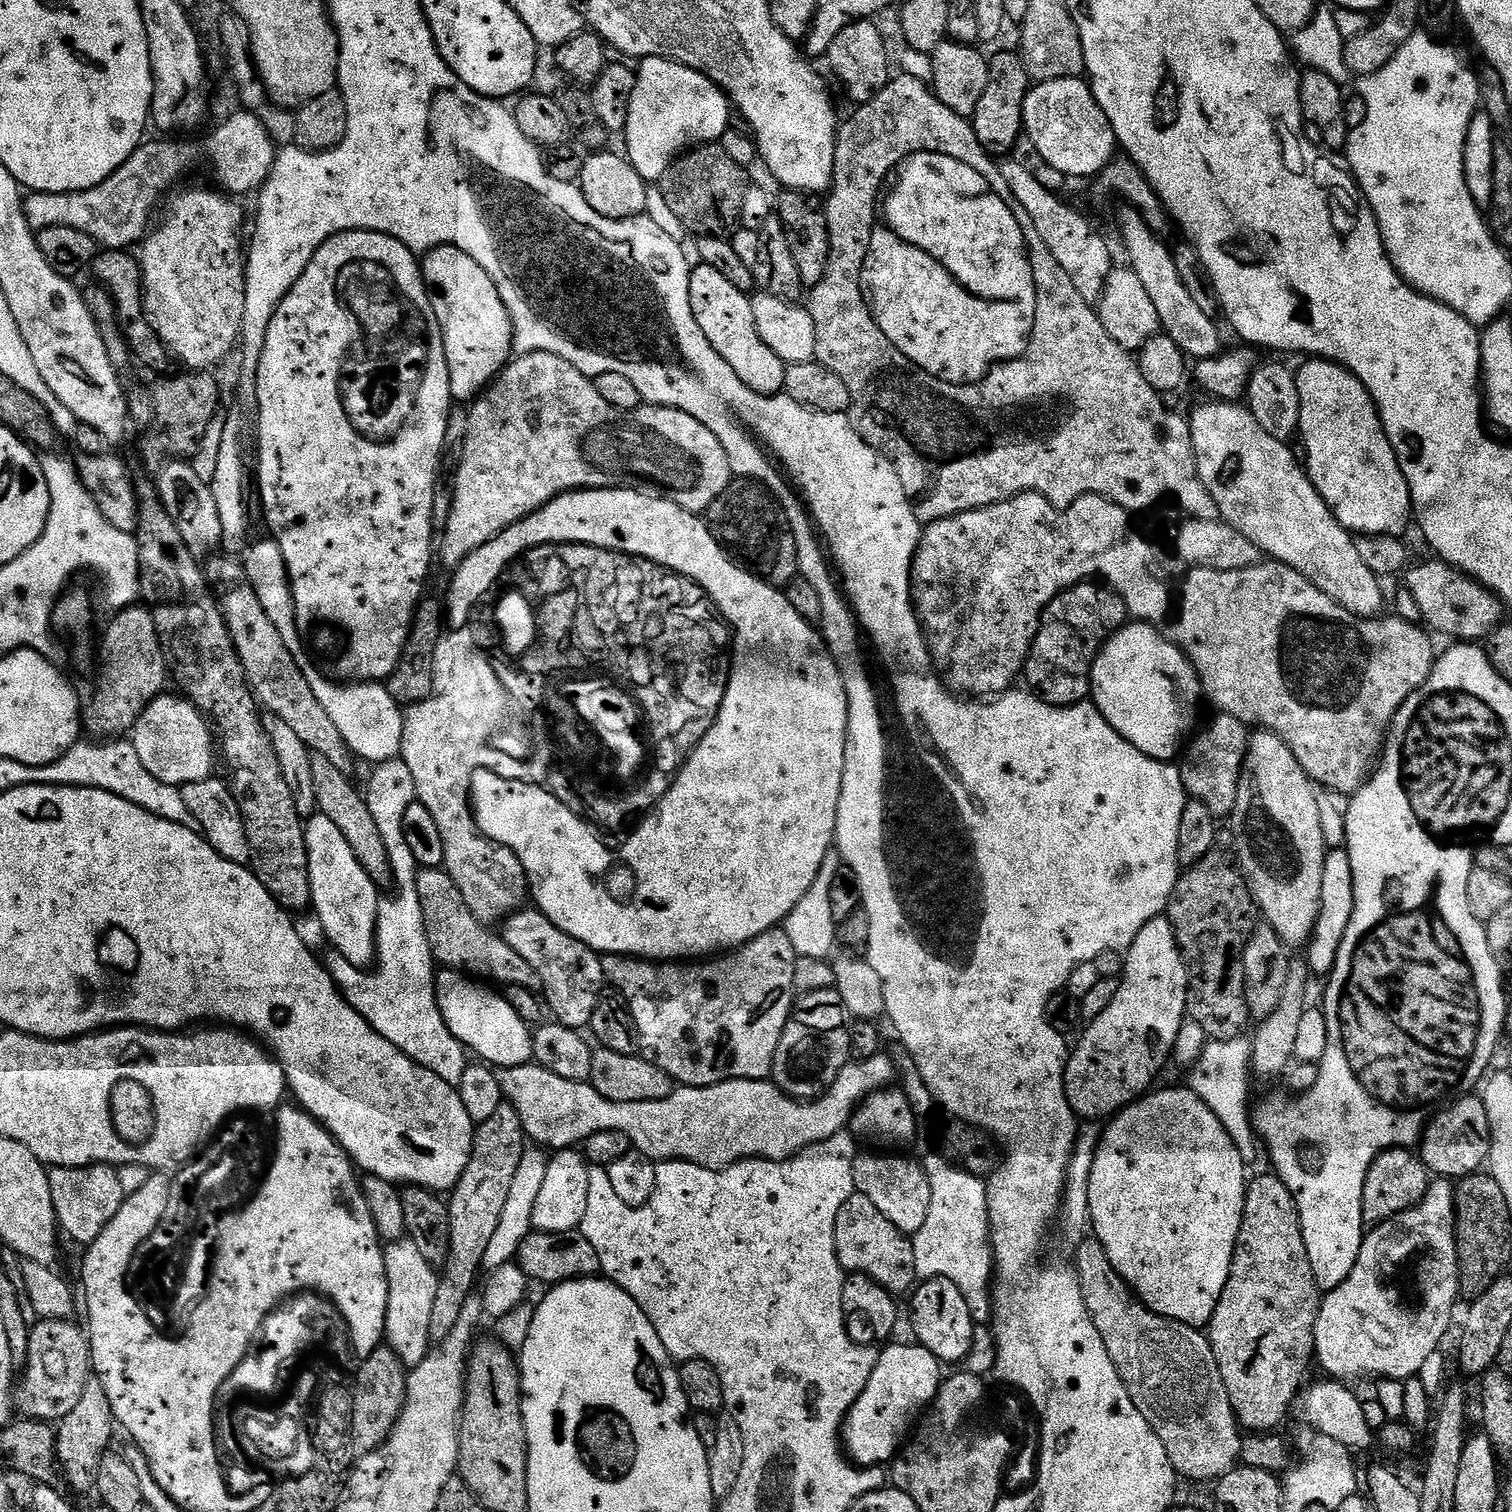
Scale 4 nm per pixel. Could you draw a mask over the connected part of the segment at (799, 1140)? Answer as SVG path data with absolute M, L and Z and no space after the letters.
M877 1054L868 1060L857 1059L855 1062L849 1062L844 1069L838 1074L838 1078L834 1078L834 1086L830 1086L824 1095L816 1100L801 1102L794 1100L785 1092L781 1092L775 1084L762 1080L727 1080L725 1084L715 1084L709 1088L686 1088L677 1087L670 1095L661 1100L647 1100L646 1102L614 1102L610 1098L606 1098L602 1094L598 1094L598 1090L593 1088L591 1083L581 1082L579 1080L567 1080L566 1078L558 1078L558 1074L550 1074L550 1070L541 1068L535 1062L529 1062L518 1066L517 1068L501 1068L498 1072L500 1085L504 1091L504 1099L507 1103L514 1106L514 1110L518 1110L518 1118L522 1118L522 1126L524 1127L525 1137L529 1141L535 1142L537 1145L545 1146L549 1144L552 1150L562 1148L570 1148L573 1146L583 1145L585 1140L590 1138L590 1134L598 1134L602 1130L618 1130L622 1134L626 1134L626 1138L630 1138L633 1149L647 1156L653 1162L667 1162L669 1160L685 1160L687 1164L697 1164L703 1168L727 1168L729 1164L736 1164L740 1160L787 1160L789 1156L796 1155L803 1148L810 1144L817 1144L826 1138L830 1138L834 1134L845 1131L849 1127L852 1115L860 1107L861 1102L868 1097L871 1092L879 1092L880 1089L889 1087L894 1080L894 1065L887 1055Z

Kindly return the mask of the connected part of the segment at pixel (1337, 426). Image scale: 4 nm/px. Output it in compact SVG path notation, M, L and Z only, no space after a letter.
M1308 358L1305 364L1295 369L1298 386L1298 406L1300 407L1300 427L1298 440L1304 443L1308 455L1306 471L1316 492L1324 499L1332 516L1349 533L1361 536L1387 536L1399 533L1399 528L1410 520L1412 497L1408 494L1408 483L1396 461L1394 450L1380 426L1380 416L1376 413L1376 403L1355 375L1323 358Z

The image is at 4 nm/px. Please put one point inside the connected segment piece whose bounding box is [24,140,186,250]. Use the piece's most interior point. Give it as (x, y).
(116, 213)

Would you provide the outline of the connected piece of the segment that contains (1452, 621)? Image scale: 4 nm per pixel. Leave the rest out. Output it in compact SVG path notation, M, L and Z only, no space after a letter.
M1432 558L1429 564L1415 564L1407 569L1406 587L1418 604L1421 621L1428 623L1434 631L1453 636L1451 639L1456 642L1480 642L1501 623L1500 599L1489 588L1483 588L1477 580L1451 568L1439 558Z

